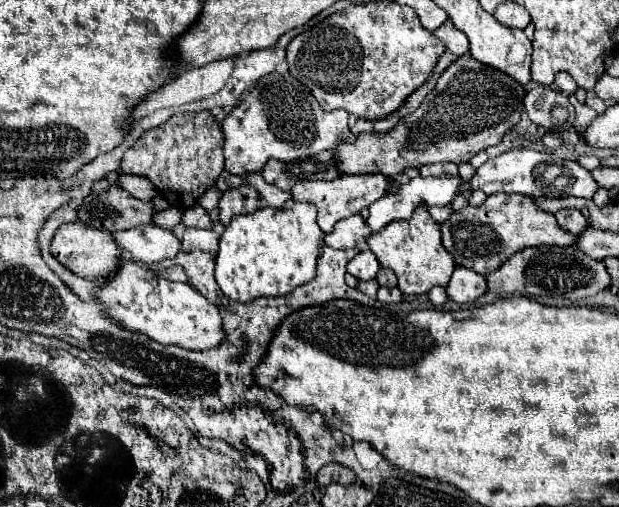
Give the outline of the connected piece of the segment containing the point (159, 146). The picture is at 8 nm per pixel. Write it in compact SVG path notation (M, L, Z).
M209 111L177 113L167 123L145 131L133 147L129 147L121 161L121 173L139 175L153 183L163 199L175 207L189 209L199 197L215 185L223 171L223 135Z

